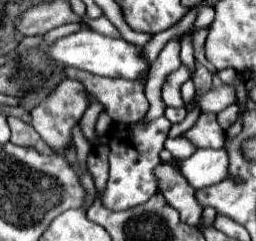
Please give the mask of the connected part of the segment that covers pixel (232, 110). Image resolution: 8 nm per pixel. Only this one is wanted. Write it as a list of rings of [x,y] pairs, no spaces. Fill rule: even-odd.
[[[231,104],[225,110],[221,110],[221,114],[217,114],[217,122],[219,122],[219,126],[223,130],[227,130],[237,120],[237,116],[239,116],[239,106],[237,104]]]

